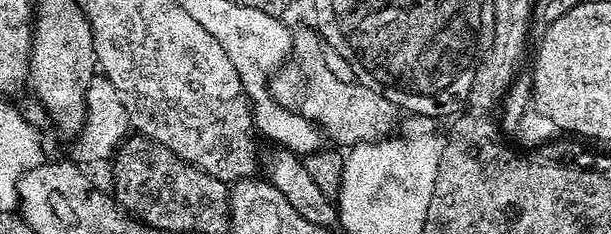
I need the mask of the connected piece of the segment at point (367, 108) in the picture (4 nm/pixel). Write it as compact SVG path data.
M295 28L292 33L292 56L279 65L278 72L270 78L270 96L277 105L308 119L323 130L329 140L331 137L345 147L382 140L393 130L390 128L394 120L395 125L399 120L398 106L368 87L336 79L327 65L327 56L324 42L313 28Z

